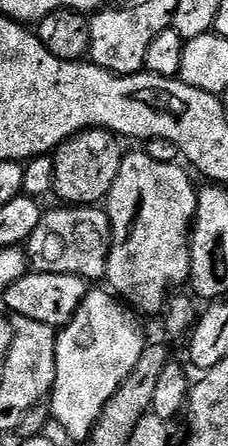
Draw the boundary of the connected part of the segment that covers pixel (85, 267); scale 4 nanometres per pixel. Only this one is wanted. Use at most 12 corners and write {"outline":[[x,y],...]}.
{"outline":[[47,211],[28,241],[37,271],[106,280],[110,217]]}

